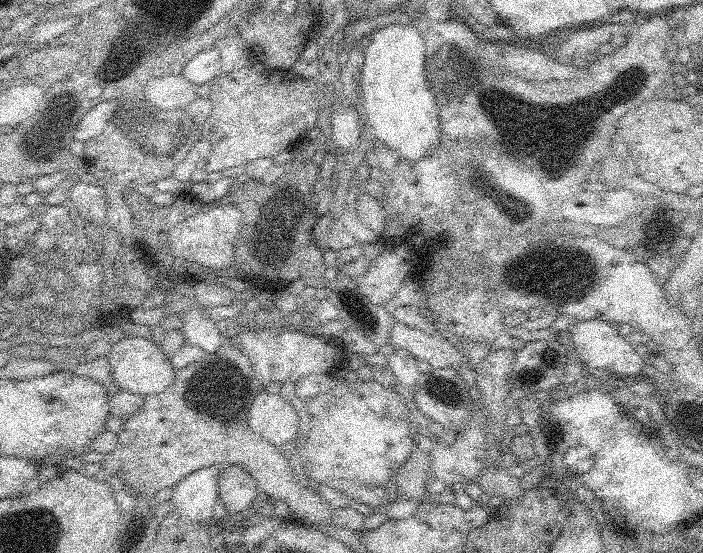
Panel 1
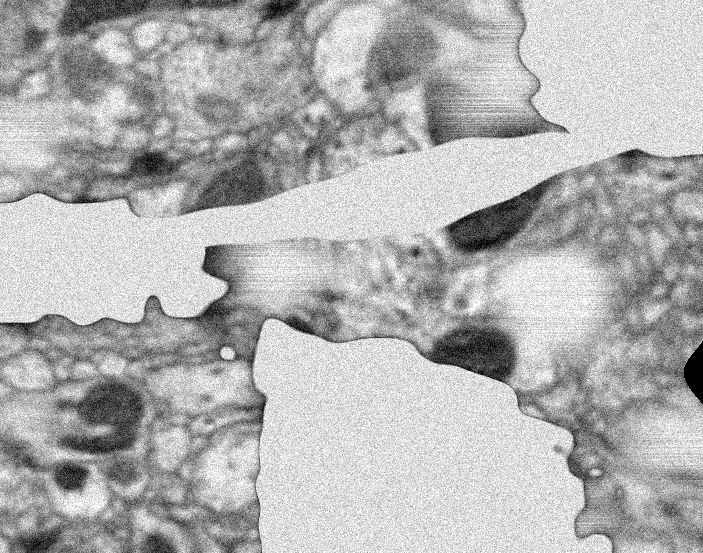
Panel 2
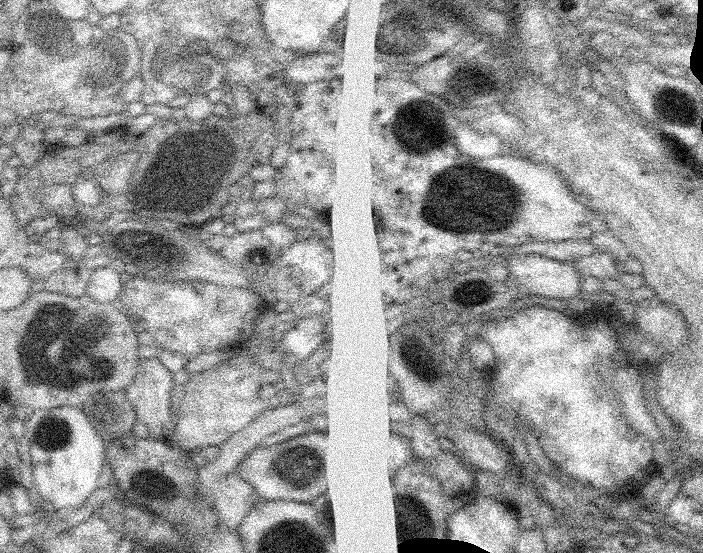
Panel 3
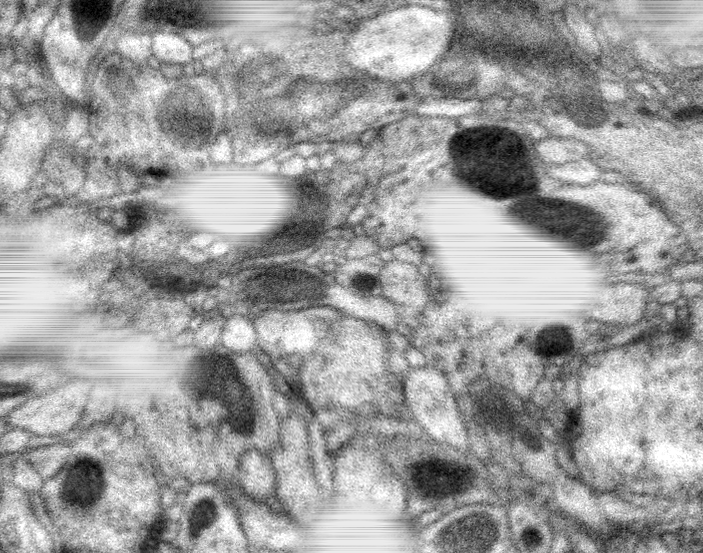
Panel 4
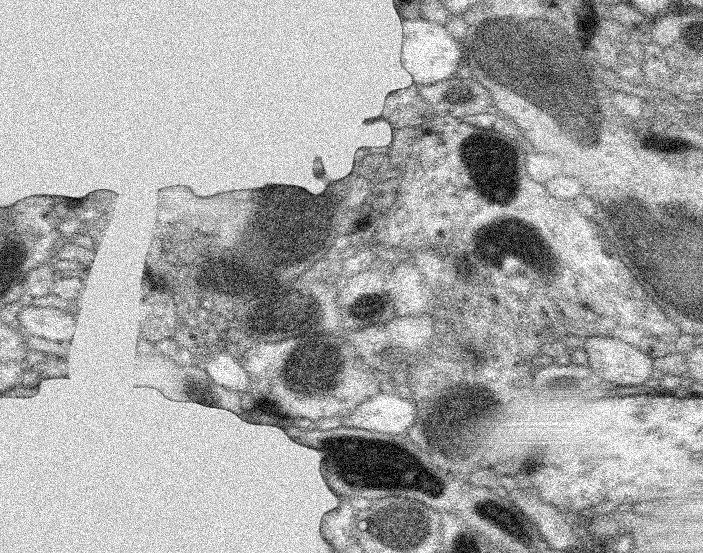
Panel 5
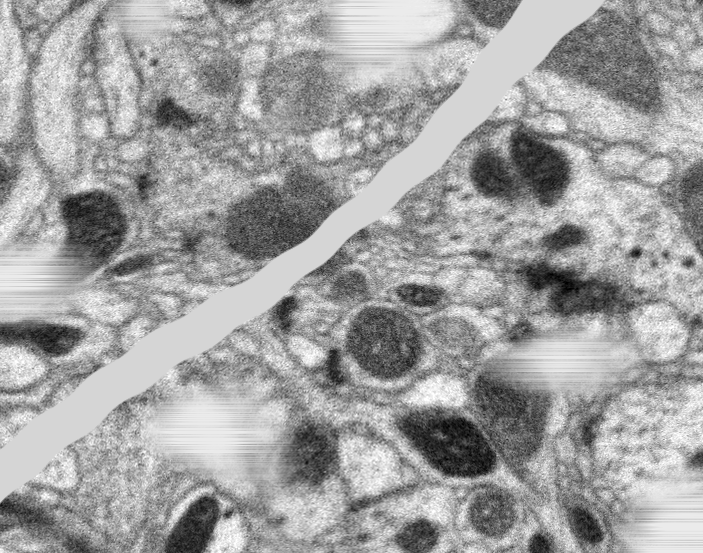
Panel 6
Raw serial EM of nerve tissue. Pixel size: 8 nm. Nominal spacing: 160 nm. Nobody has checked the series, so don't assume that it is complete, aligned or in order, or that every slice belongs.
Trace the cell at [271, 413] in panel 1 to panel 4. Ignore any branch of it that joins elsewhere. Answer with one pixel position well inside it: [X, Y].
[298, 497]

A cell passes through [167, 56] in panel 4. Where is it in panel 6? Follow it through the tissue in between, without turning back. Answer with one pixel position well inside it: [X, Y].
[182, 2]

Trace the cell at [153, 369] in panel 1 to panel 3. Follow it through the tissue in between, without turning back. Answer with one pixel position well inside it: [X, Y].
[7, 288]

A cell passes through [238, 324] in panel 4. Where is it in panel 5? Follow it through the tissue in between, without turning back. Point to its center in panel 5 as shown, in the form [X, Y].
[224, 370]

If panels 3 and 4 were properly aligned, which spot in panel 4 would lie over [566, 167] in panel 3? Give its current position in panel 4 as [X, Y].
[672, 195]

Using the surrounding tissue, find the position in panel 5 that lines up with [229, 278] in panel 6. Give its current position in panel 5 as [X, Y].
[190, 323]

